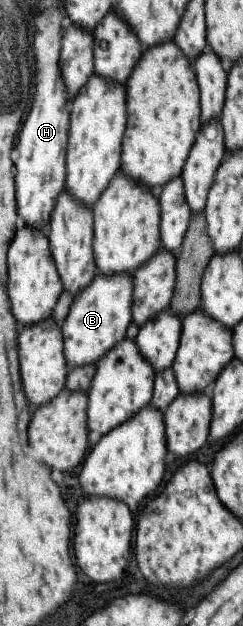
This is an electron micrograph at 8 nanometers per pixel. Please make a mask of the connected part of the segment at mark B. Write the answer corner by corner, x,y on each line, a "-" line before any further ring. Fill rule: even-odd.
126,272
111,276
95,274
90,283
74,295
61,322
63,354
67,369
95,364
116,342
125,338
131,319
132,280

